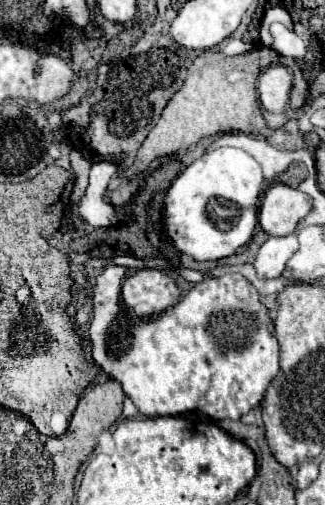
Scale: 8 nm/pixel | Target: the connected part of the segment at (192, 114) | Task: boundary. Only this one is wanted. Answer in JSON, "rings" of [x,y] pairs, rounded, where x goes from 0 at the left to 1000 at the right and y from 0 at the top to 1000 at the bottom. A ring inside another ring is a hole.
{"rings":[[[631,101],[625,109],[612,109],[582,133],[563,172],[514,204],[489,244],[471,251],[471,259],[452,267],[446,283],[422,299],[415,323],[458,327],[471,315],[495,307],[526,307],[526,303],[545,303],[551,295],[594,291],[625,271],[668,267],[668,263],[705,263],[705,259],[809,267],[840,291],[858,291],[858,295],[908,291],[908,287],[926,291],[932,275],[908,271],[914,267],[908,240],[889,240],[883,248],[871,248],[871,255],[852,255],[852,259],[815,248],[803,232],[803,212],[791,200],[785,160],[791,160],[791,137],[754,133],[735,125],[723,129],[717,121],[698,125],[698,113],[680,109],[674,101]],[[698,176],[705,176],[705,188],[692,188]],[[711,184],[723,184],[723,192],[711,192]]]}

